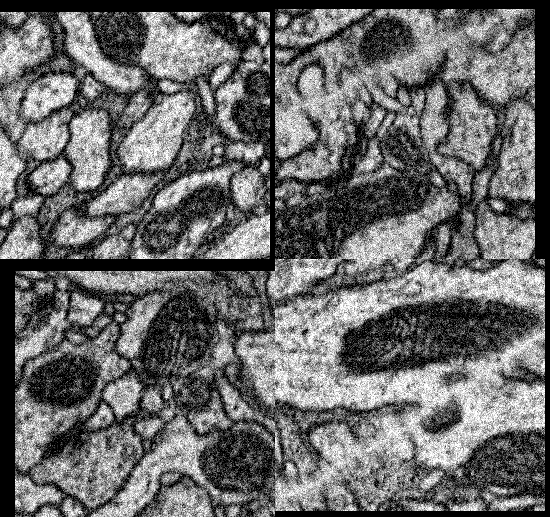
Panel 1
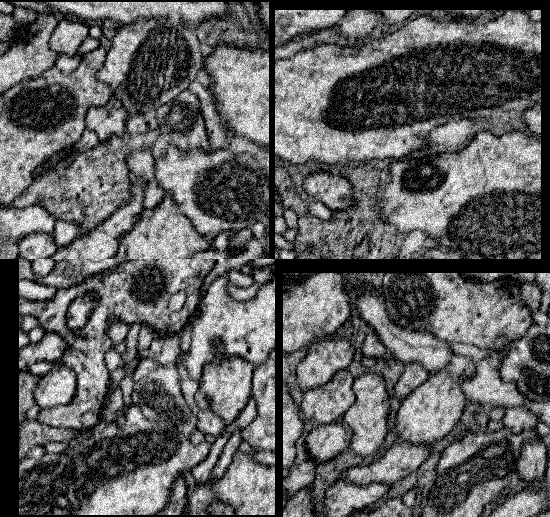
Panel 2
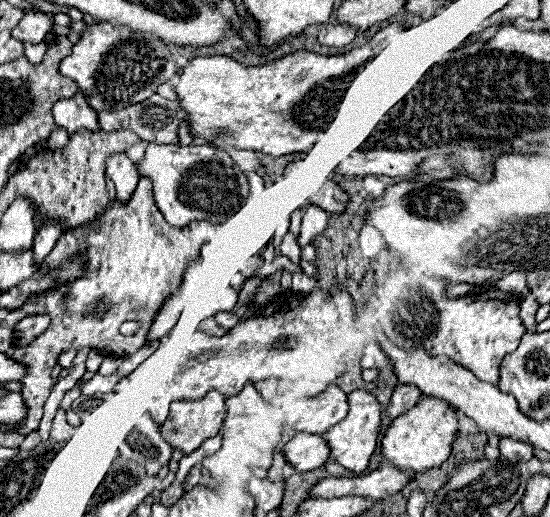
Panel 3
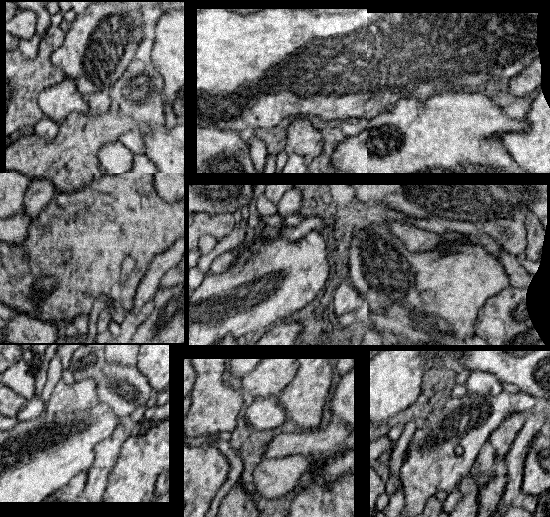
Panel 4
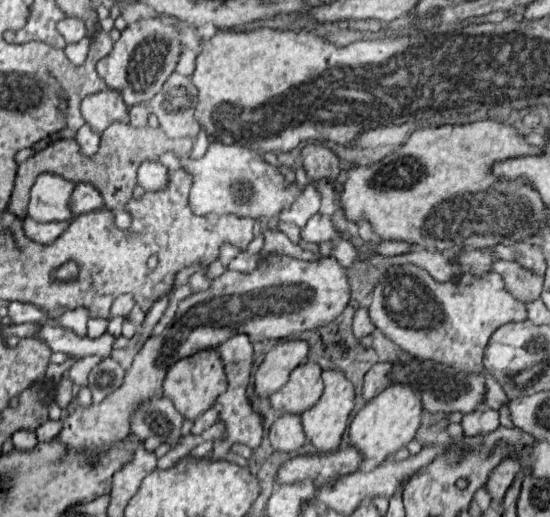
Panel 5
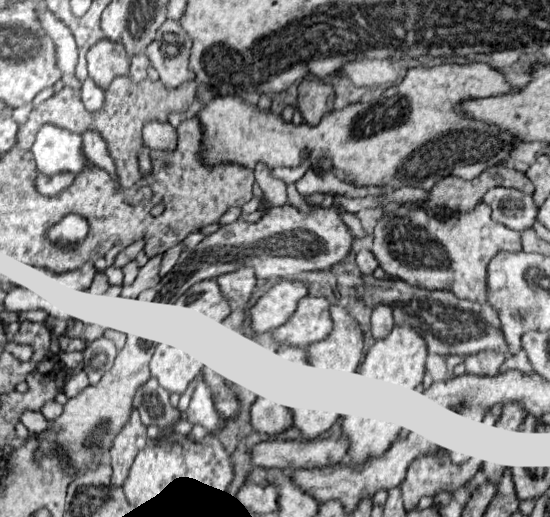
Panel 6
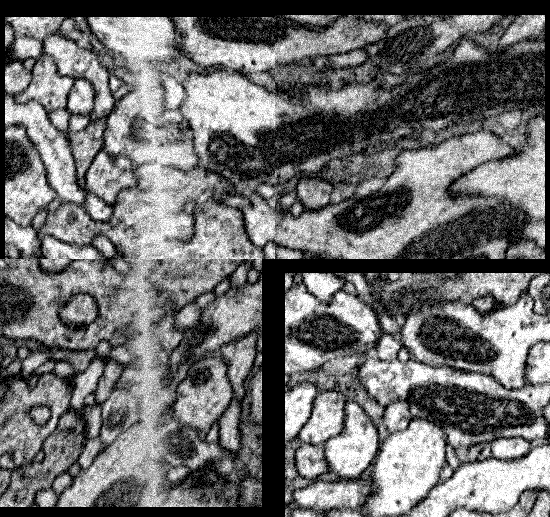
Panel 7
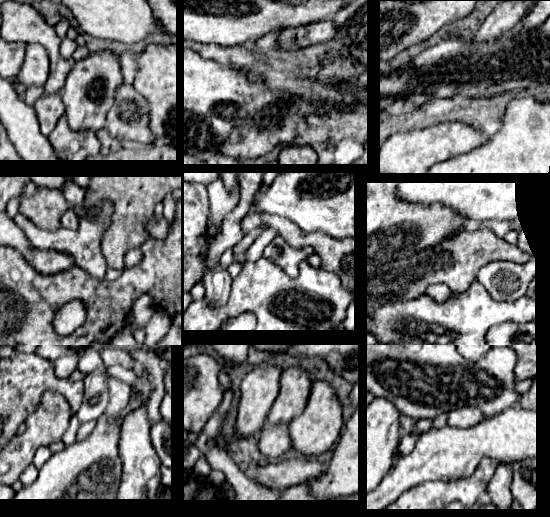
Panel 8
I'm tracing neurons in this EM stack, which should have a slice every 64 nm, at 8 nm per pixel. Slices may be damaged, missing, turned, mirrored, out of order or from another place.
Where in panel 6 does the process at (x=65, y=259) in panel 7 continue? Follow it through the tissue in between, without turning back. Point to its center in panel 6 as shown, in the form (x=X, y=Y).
(x=48, y=187)

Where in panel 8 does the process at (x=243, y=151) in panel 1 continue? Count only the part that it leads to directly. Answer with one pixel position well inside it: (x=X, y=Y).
(x=458, y=418)

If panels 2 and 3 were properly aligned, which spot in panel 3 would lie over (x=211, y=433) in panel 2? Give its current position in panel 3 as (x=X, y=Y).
(x=176, y=462)

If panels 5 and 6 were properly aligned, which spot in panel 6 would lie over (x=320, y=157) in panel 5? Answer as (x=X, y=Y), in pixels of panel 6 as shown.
(x=317, y=99)

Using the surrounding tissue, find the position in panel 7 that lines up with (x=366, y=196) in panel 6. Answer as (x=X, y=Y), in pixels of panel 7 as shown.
(x=391, y=279)

